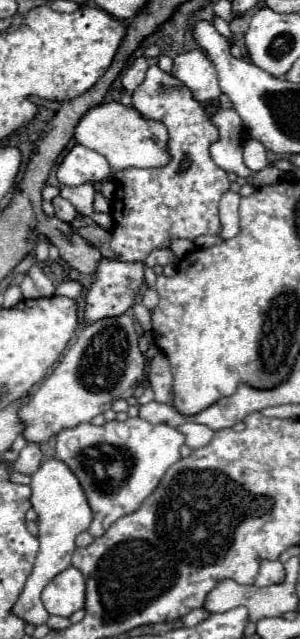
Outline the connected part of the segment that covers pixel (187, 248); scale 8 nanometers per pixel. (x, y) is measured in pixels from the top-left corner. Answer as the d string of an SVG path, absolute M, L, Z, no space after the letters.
M173 240L173 242L171 242L171 250L173 250L173 254L175 254L177 258L187 256L193 248L195 248L193 242L185 242L185 240Z

